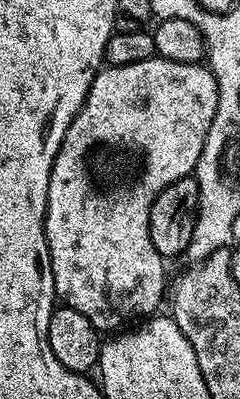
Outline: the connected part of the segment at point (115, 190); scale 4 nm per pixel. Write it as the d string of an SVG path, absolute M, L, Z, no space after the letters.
M155 55L147 62L131 62L131 66L102 67L97 77L91 82L87 90L87 98L81 109L75 114L71 126L67 126L67 134L63 134L59 154L55 154L55 162L51 166L51 182L47 186L47 210L45 211L45 237L51 258L51 274L55 278L57 300L66 308L79 310L79 314L83 314L83 318L87 318L91 326L99 330L117 327L120 329L130 322L152 317L160 309L157 307L160 306L161 299L164 296L166 299L166 261L159 254L159 250L155 250L155 245L151 242L151 230L149 229L151 202L155 202L158 194L167 186L171 186L171 182L184 176L192 176L193 167L199 162L199 150L203 150L203 138L207 138L207 130L211 130L211 118L215 118L216 105L217 83L213 72L204 63L171 62Z

